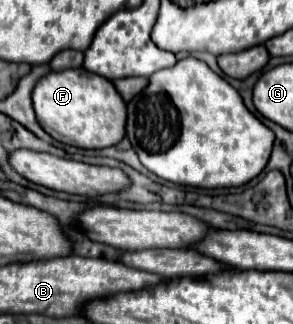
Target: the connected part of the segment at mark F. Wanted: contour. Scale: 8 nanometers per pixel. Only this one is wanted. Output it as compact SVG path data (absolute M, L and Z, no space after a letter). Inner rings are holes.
M84 68L48 72L34 86L32 102L40 126L62 144L84 150L100 150L116 146L124 138L126 102L108 78L90 74Z

